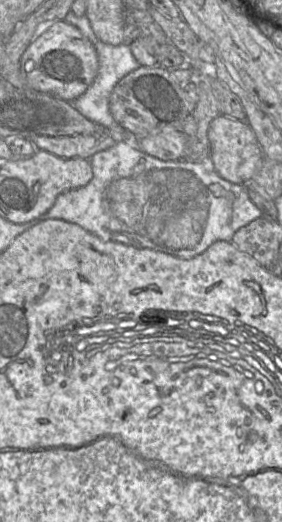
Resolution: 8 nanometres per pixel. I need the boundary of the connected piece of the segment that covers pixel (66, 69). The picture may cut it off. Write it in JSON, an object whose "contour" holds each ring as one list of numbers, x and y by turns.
{"contour":[[57,21,43,31,27,47,19,63,29,88,67,102,73,102,85,93,99,68,94,45,78,28,65,21]]}

